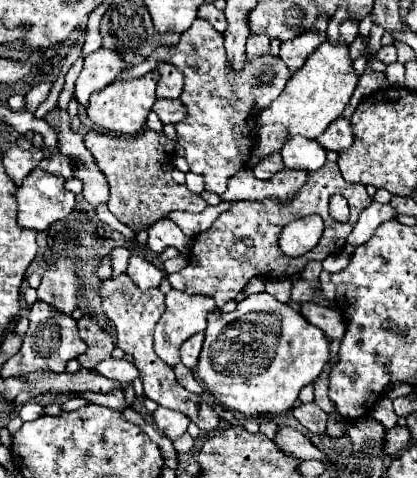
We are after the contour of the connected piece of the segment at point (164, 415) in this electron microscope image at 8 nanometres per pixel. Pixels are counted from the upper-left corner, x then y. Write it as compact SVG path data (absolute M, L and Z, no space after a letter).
M159 406L155 412L153 412L153 420L155 420L155 426L161 434L165 434L167 438L171 440L177 440L179 436L183 436L187 432L187 426L189 426L189 418L181 412L173 412L173 410L167 410L163 406Z

